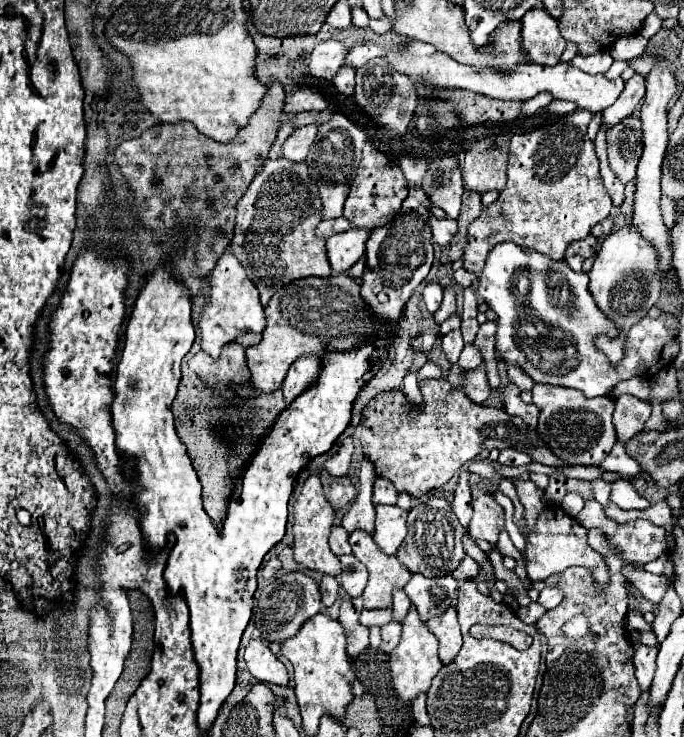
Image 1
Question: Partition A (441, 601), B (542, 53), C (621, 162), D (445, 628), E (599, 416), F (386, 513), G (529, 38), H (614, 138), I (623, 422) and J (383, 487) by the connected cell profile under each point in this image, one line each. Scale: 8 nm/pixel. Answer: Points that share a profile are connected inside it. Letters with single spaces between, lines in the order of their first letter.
A
B G
C H
D
E
F
I
J

